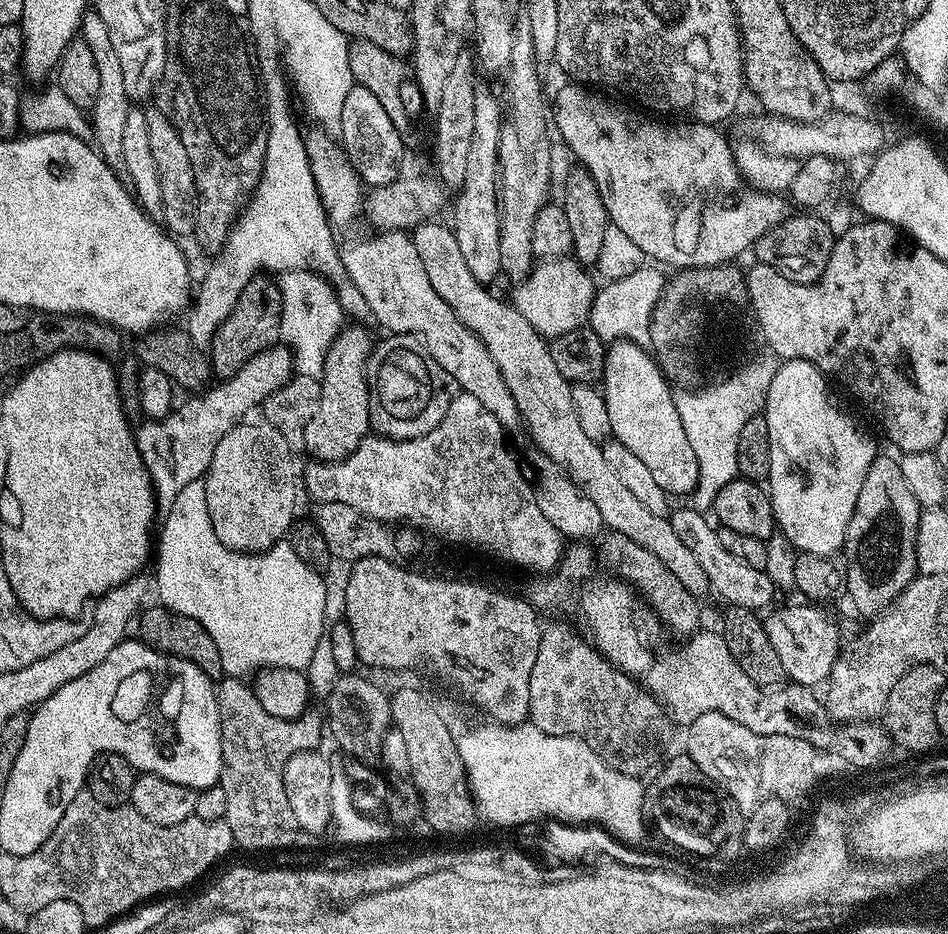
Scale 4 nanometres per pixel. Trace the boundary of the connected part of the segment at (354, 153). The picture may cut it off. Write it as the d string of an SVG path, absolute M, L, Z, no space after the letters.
M353 86L350 94L346 94L346 102L342 102L342 118L338 131L344 153L365 185L388 184L401 175L400 163L404 160L401 129L396 128L394 122L390 122L390 114L382 110L382 102L378 102L378 98L370 94L370 90Z

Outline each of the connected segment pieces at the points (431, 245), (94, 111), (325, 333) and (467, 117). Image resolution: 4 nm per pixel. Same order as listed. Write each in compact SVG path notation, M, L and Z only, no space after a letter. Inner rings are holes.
M425 222L417 224L415 228L411 229L410 235L418 250L418 258L422 258L422 266L426 266L426 276L430 278L430 284L434 286L434 290L438 290L441 298L458 314L460 321L490 350L494 362L498 362L498 366L502 370L502 378L506 382L510 394L514 394L514 402L520 411L520 419L525 425L528 423L532 440L536 443L535 447L547 454L554 462L558 462L558 466L563 468L571 476L572 481L583 490L586 498L590 498L590 502L594 502L594 506L598 506L598 514L602 514L605 529L618 534L626 534L626 538L638 542L638 546L646 546L646 550L650 550L650 554L654 554L654 558L663 562L670 570L670 574L674 574L674 578L678 578L678 582L682 582L682 586L686 586L686 590L690 590L692 596L703 597L703 592L708 592L710 585L706 570L702 570L702 566L698 566L698 558L694 558L694 554L690 554L690 546L686 546L686 542L682 542L682 538L678 538L678 534L674 534L671 523L665 517L650 514L650 510L646 510L646 506L642 506L642 502L638 502L638 498L634 498L634 494L630 494L630 490L626 490L626 485L614 475L614 470L610 470L610 465L606 463L603 447L593 436L583 432L582 422L578 422L578 414L574 414L572 385L566 378L562 378L558 366L554 366L549 341L541 336L538 330L534 330L534 326L530 326L530 322L526 322L526 318L522 318L522 314L518 314L518 310L511 302L507 299L499 300L494 293L487 292L489 289L480 283L466 266L466 259L463 258L462 252L458 248L458 240L453 229L447 223L446 225L440 223Z
M95 10L85 11L84 20L80 23L79 35L90 46L94 54L94 62L98 62L98 94L94 106L90 109L90 123L92 125L91 139L104 161L111 168L119 169L123 165L122 133L126 131L124 113L124 79L122 79L122 62L118 62L118 53L114 51L114 42L110 42L110 30L106 30L106 22Z
M282 272L279 273L278 283L282 294L280 340L291 349L294 368L299 375L319 378L324 375L330 346L346 324L336 291L315 272Z
M471 51L461 52L458 62L454 62L454 70L450 70L450 75L446 78L446 87L442 89L442 102L438 102L438 110L434 113L434 120L436 120L436 138L432 142L436 162L434 172L444 183L444 187L449 190L459 190L464 186L466 166L470 162L470 142L474 134L474 98L478 91L476 80L472 77L472 60L474 64L474 56Z

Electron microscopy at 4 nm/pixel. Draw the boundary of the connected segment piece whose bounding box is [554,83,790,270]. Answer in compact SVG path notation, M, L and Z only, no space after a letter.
M565 83L560 93L556 96L556 112L554 108L554 128L560 131L560 136L564 139L564 144L577 156L579 167L586 168L588 173L594 178L598 190L602 194L602 202L608 211L608 219L611 224L620 227L622 232L634 242L645 254L645 257L652 256L661 265L673 264L673 269L683 270L685 268L715 268L727 265L735 256L740 256L744 251L751 249L766 230L778 226L782 221L787 220L790 209L784 205L783 195L769 191L759 191L749 186L741 175L739 166L736 165L733 156L733 146L725 146L720 136L712 129L704 127L660 127L660 124L649 123L647 120L637 119L636 116L629 115L628 112L620 111L611 104L605 104L604 100L597 99L596 96L589 95L588 92L574 88L571 84Z

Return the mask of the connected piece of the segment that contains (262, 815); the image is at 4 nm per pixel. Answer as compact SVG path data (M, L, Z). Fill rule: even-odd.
M224 676L216 684L216 697L220 707L222 722L222 774L220 785L226 790L226 814L232 831L232 839L244 848L288 848L296 840L298 825L294 818L294 810L290 810L290 798L286 798L284 789L284 767L294 754L311 752L319 749L320 735L325 735L326 724L315 710L309 710L296 720L274 718L274 714L266 714L262 702L258 702L255 691L244 685L239 676Z

